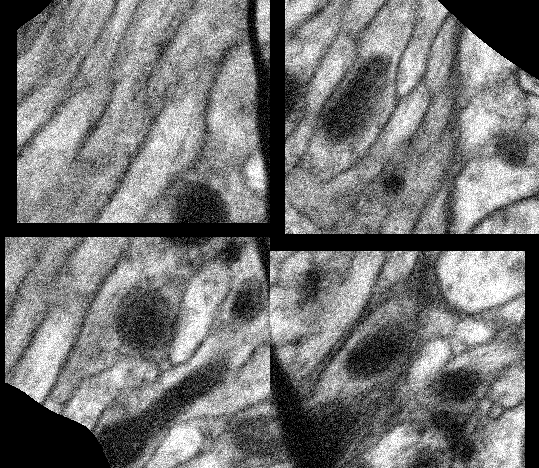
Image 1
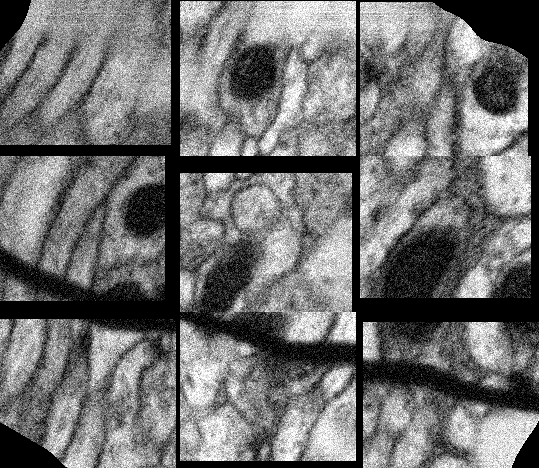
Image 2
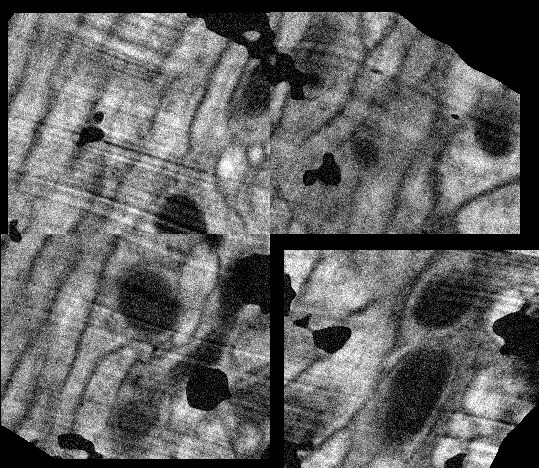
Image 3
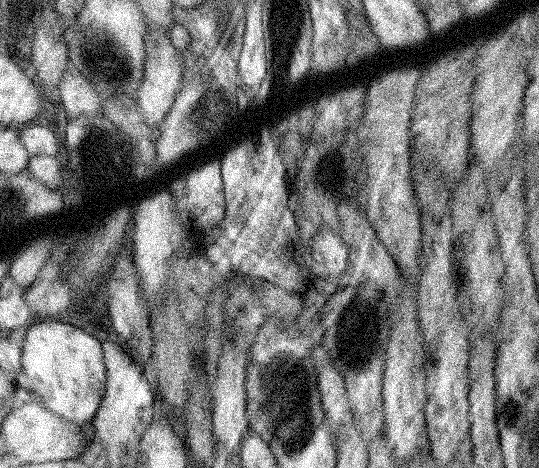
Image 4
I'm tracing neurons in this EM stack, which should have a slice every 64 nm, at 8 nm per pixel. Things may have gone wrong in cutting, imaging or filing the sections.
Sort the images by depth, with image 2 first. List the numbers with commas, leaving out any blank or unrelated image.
2, 3, 1, 4

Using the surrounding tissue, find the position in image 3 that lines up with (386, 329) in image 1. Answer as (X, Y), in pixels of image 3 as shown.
(445, 287)

